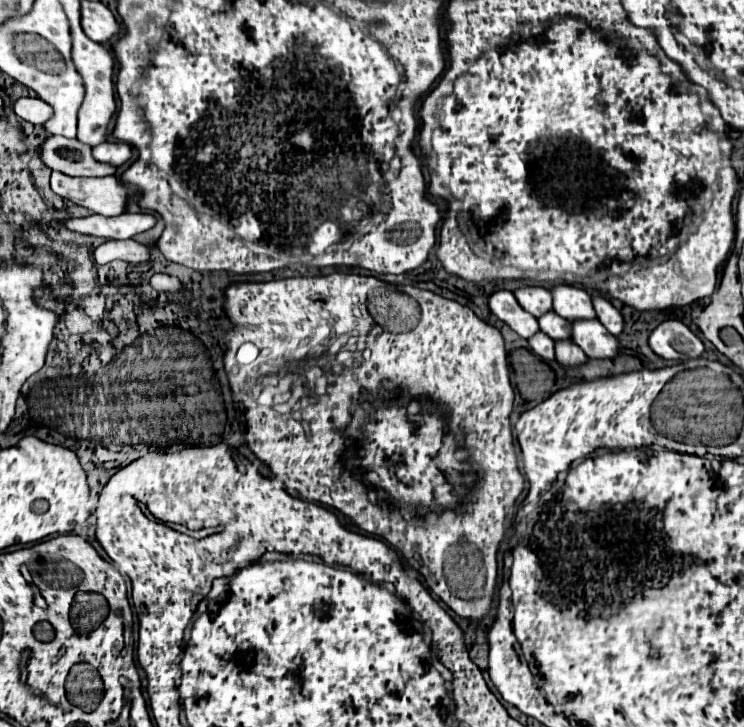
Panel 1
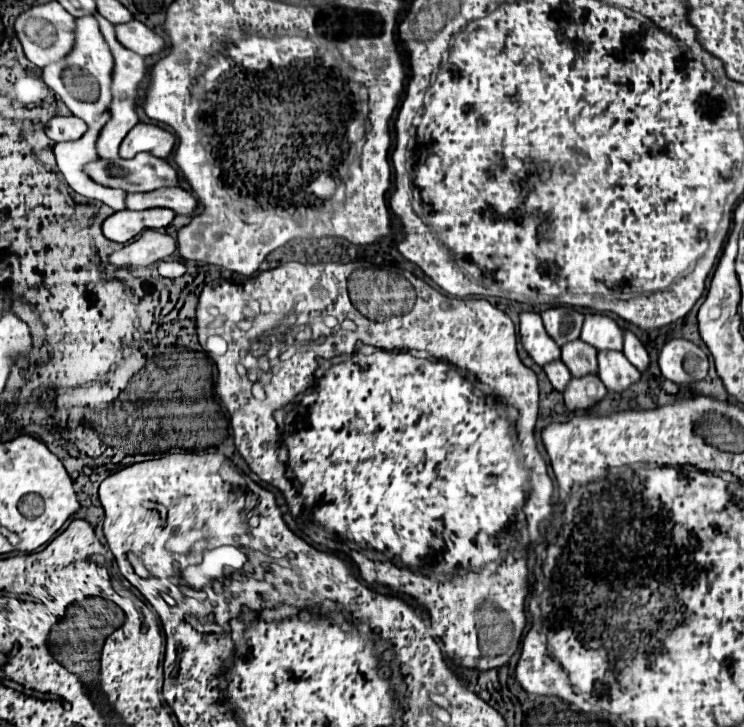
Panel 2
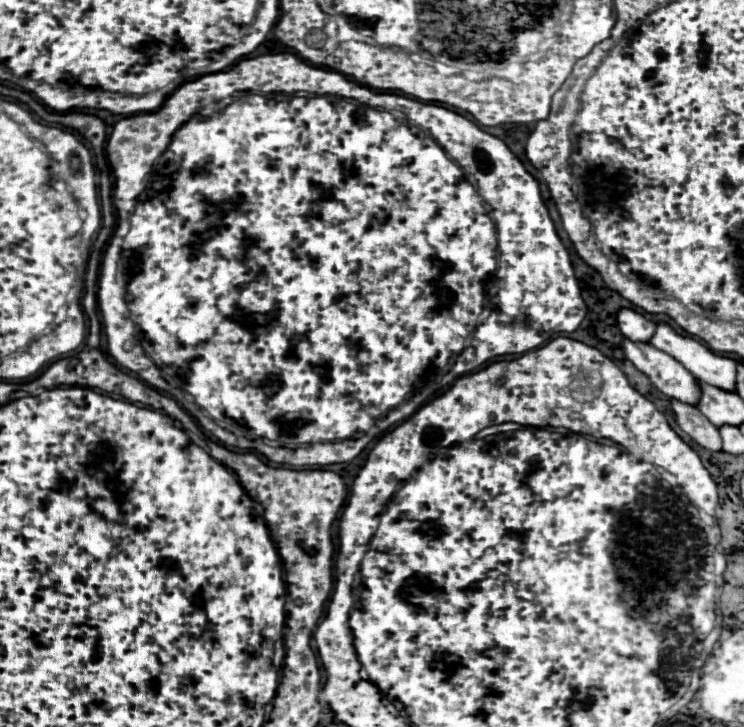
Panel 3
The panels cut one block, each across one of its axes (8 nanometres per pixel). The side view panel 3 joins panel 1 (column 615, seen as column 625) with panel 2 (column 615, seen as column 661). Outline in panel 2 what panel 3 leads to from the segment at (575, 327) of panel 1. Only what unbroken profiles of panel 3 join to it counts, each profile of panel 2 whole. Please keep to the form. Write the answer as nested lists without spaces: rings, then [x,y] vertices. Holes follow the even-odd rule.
[[[598,352],[598,376],[610,392],[622,392],[640,380],[640,372],[622,352]]]

